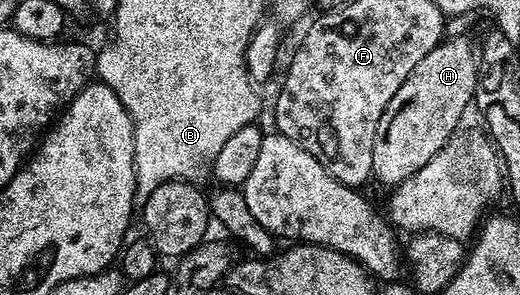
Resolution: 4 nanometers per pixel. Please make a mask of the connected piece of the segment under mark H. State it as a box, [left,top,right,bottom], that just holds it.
[372,36,480,188]

